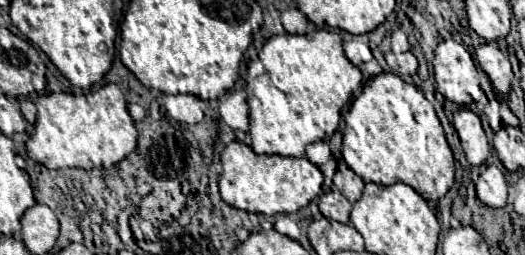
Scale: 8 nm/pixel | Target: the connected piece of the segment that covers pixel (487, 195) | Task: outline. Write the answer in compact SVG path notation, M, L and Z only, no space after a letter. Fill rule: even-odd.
M494 165L482 169L476 181L476 195L488 207L504 207L508 199L508 183L504 173Z

